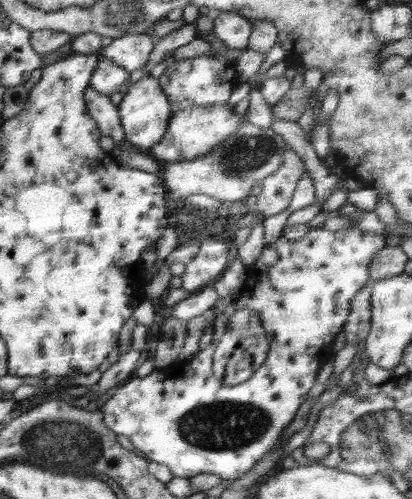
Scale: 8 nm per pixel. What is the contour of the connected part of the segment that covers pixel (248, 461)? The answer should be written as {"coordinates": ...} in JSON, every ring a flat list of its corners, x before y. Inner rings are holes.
{"coordinates":[[322,226,316,229,310,229,304,237,288,242,288,239,282,238,282,236,276,240,276,242,270,242,265,245,259,258,250,266,247,267,247,276,238,296,232,304,228,305,220,316,218,316,213,324,214,334,211,343,200,350,194,359,189,360,181,365,181,367,172,373,165,372,164,369,158,371,152,371,144,378,136,377,130,379,127,384,123,386,117,386,114,390,114,394,108,402,101,408,105,426,116,435,122,435,128,437,132,446,140,450,144,454,144,458,149,461,153,461,162,465,165,465,173,474,174,477,190,479,201,473,211,473,220,476,221,480,229,479,231,482,235,482,238,478,241,478,244,474,248,473,248,470,254,469,256,465,264,456,268,456,268,453,272,452,272,449,279,444,281,434,291,425,292,420,296,417,296,410,302,408,302,402,304,402,304,394,308,394,308,390,312,388,314,384,314,378,318,374,318,370,329,357,326,352,318,352,318,350,328,350,328,346,332,344,332,340,336,336,332,334,338,334,342,332,342,326,346,324,348,320,348,314,350,314,350,308,352,308,352,300,354,296,366,286,366,283,370,281,370,273,372,258,375,258,378,250,384,249,385,236,378,236,372,232,362,231,358,228,352,229,340,229,337,231,325,230],[250,309,254,310,258,314,263,323,263,328,267,332,268,342,271,343,272,350,267,354,267,360,263,362,264,366,260,366,256,374,256,378,250,378,248,382,243,382,242,385,236,386,224,386,214,374,214,354,215,349,218,348,219,341,223,338,224,330,229,326,229,320,232,314,238,310]]}

